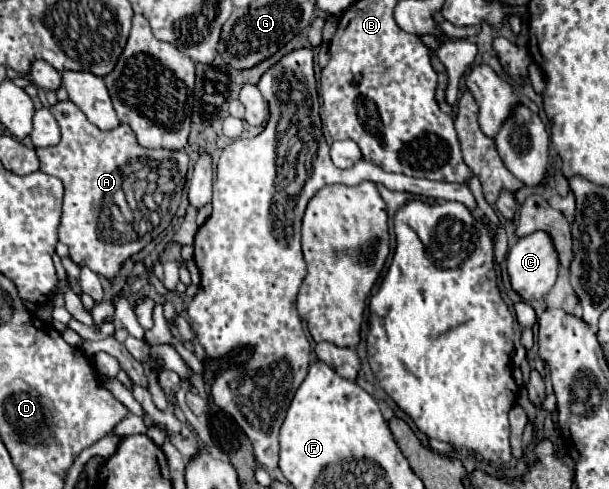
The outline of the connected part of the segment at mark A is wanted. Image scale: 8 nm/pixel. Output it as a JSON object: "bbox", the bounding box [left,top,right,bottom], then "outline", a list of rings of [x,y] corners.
{"bbox":[36,101,188,281],"outline":[[[58,101],[50,111],[60,125],[62,139],[54,147],[36,149],[36,155],[40,159],[40,171],[58,177],[64,185],[62,221],[58,231],[60,241],[68,245],[74,263],[86,265],[100,277],[114,281],[120,275],[124,261],[142,251],[170,225],[182,197],[188,155],[186,151],[144,149],[138,145],[134,131],[124,123],[114,131],[100,131],[72,101]]]}

